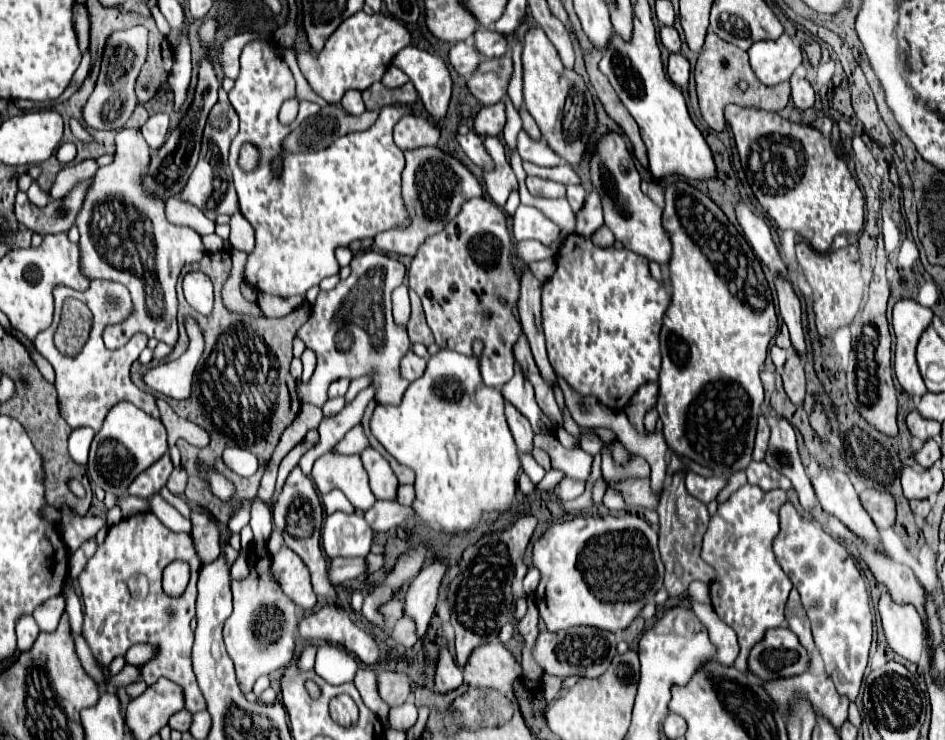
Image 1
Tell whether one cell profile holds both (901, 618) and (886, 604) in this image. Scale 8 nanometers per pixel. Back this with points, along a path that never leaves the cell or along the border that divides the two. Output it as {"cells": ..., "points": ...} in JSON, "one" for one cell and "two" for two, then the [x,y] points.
{"cells":"one","points":[[890,615]]}

